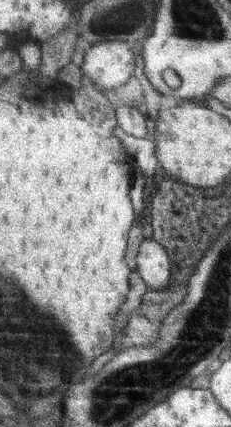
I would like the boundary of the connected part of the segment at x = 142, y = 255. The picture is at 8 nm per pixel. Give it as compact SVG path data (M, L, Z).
M143 239L136 258L137 268L146 286L162 291L169 287L172 270L169 252L157 240Z

